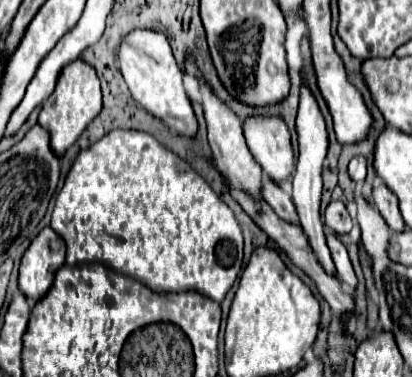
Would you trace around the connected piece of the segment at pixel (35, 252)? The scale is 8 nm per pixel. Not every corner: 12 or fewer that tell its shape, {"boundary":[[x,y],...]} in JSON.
{"boundary":[[45,227],[27,247],[19,289],[41,299],[65,265],[65,245],[57,233]]}

